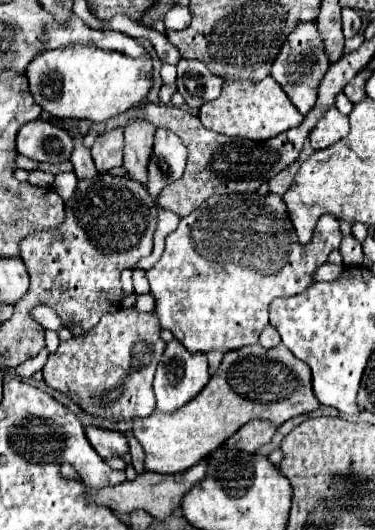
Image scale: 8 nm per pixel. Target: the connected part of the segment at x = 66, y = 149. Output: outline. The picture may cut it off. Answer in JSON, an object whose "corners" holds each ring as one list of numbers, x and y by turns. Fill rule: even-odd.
{"corners":[[32,120,20,128,16,136,18,154,32,158,36,162,64,162,72,154,72,138,62,128,48,124,44,120]]}

